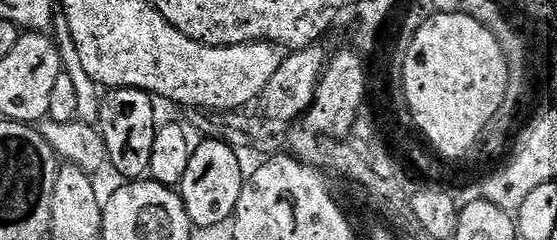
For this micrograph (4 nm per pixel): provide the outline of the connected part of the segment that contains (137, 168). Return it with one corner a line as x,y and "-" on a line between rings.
110,89
101,102
101,111
97,114
95,126
106,145
108,165
118,170
125,180
141,180
149,173
151,148
155,148
155,136
159,119
155,99
146,90

